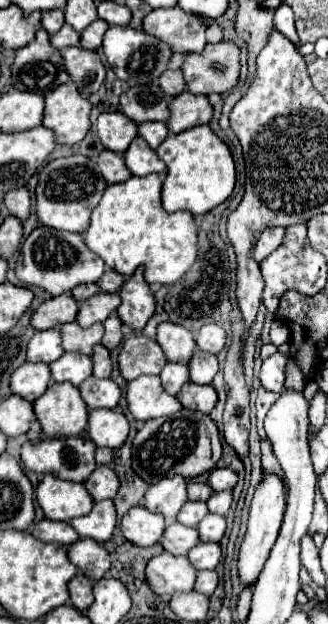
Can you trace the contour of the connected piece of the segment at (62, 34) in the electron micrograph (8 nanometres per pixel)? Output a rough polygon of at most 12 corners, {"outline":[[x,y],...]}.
{"outline":[[64,24],[50,36],[54,48],[78,46],[80,34]]}

